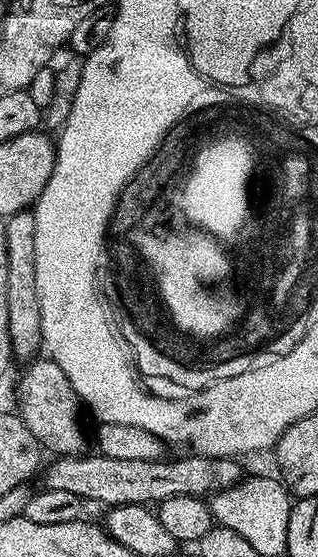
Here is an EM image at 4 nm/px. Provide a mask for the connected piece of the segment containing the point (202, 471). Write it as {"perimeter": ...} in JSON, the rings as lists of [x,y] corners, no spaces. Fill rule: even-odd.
{"perimeter":[[[97,452],[91,454],[91,458],[55,457],[54,463],[46,470],[45,489],[72,492],[83,500],[91,498],[94,502],[103,502],[103,507],[106,508],[124,504],[150,506],[176,496],[205,499],[211,492],[234,486],[244,474],[244,471],[234,463],[237,461],[229,457],[211,458],[191,453],[190,458],[178,458],[175,462],[166,462],[167,460],[149,462],[148,460],[112,460]]]}

